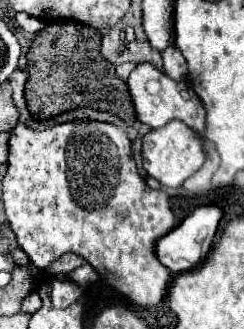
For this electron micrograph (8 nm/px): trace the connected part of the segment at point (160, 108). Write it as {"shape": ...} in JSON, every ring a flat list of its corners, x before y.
{"shape":[[137,64,133,74,127,80,127,88,135,106,135,116,139,122,149,124,151,128,161,128,171,120,181,120,193,132,203,136,205,132,205,108,199,96,187,86,187,82,175,82,167,74,159,72,153,64]]}

